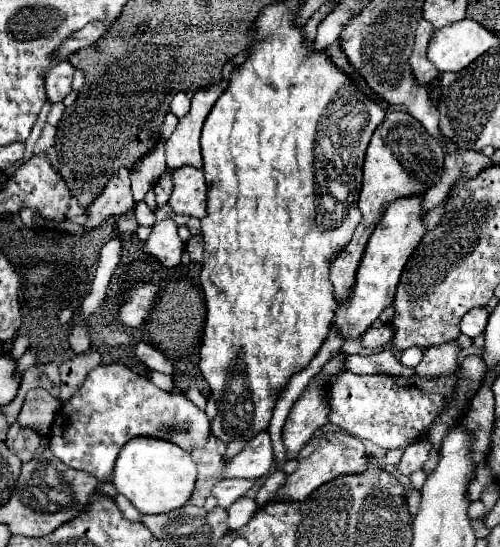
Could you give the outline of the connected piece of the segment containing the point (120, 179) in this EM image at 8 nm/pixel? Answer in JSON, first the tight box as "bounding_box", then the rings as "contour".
{"bounding_box":[86,169,134,227],"contour":[[[120,169],[104,187],[100,197],[88,207],[90,223],[86,227],[100,225],[108,215],[120,215],[134,207],[134,197],[130,191],[130,171]]]}

